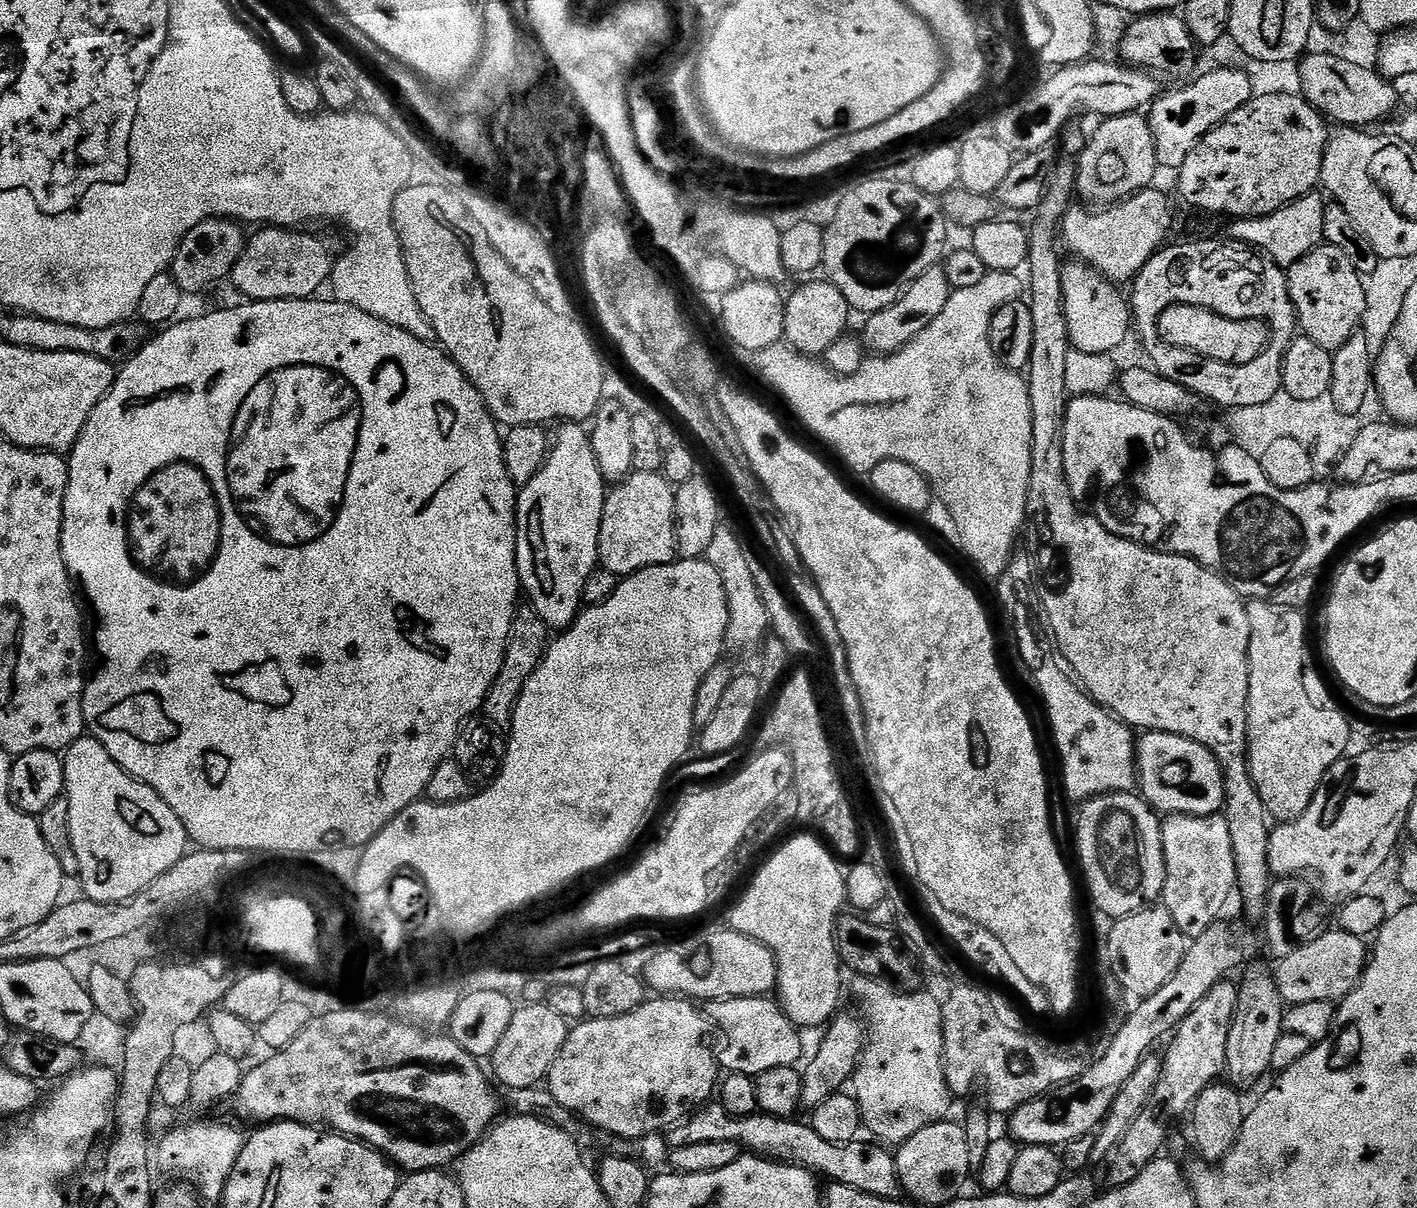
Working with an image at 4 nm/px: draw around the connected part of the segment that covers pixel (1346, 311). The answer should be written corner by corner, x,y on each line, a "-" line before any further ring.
1321,244
1310,254
1287,269
1288,293
1296,311
1298,328
1318,346
1334,353
1361,327
1367,310
1366,294
1363,293
1361,276
1350,263
1350,258
1338,250
1338,246

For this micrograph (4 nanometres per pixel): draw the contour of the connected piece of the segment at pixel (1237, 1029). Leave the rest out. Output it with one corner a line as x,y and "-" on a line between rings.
1271,971
1243,973
1244,981
1239,981
1238,1006
1234,1006
1234,1018
1230,1026
1230,1038
1226,1042
1226,1069
1227,1079
1237,1090
1251,1090
1257,1082
1269,1075
1274,1058
1274,1046
1278,1046
1278,1038
1284,1035
1284,1013
1286,1005
1284,999
1276,989
1276,978

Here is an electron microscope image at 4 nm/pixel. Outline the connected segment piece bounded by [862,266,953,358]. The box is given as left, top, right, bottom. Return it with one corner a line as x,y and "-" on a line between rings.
943,267
926,270
926,274
912,283
908,291
902,294
902,298
898,298
898,302
894,302
886,310
871,313
865,319
868,320
864,324
864,336
862,335
865,349
880,358
901,352
922,334
922,330
926,330
926,326
930,326
930,322
934,322
934,318
938,318
938,314
942,314
942,310
946,310
946,302
952,294
953,290
948,285

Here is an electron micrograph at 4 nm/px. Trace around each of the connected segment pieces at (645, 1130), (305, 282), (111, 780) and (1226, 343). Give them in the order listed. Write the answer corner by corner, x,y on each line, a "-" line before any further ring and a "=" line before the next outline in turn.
648,998
645,999
644,1005
637,1012
631,1012
622,1018
602,1018
601,1020
588,1018
583,1022
577,1023
569,1031
566,1046
562,1046
554,1066
548,1072
546,1081
548,1091
554,1094
554,1098
559,1104
566,1106
566,1110
570,1110
574,1115
579,1116
581,1120
592,1125
593,1128
601,1128
615,1136
640,1142
643,1141
643,1136
652,1136
655,1132
667,1133
713,1099
714,1093
718,1088
718,1081
722,1076
717,1053
715,1051
712,1053
712,1048
708,1045
710,1021
701,1009
699,1012
696,1008
699,1007
687,998
=
271,226
261,227
259,230
253,231
256,232
247,237
246,243
244,245
244,249
242,250
242,254
238,258
238,262
234,267
232,267
232,274
230,277
230,284
233,284
234,287
237,288
238,291
241,292
241,297
247,298
249,301
253,300
306,300
317,295
316,292
320,287
327,285
329,283
330,277
332,275
332,267
335,266
336,261
338,259
337,253
332,253
332,248
327,244
326,241
323,240
320,236
311,236
311,231
308,230
293,230
290,228
273,228
=
85,734
75,740
63,753
62,759
64,796
70,806
70,842
74,842
74,854
78,854
78,883
84,887
83,895
103,904
124,904
133,900
184,859
190,848
188,831
182,826
178,814
162,802
160,795
118,766
118,762
110,758
106,746
102,746
95,736
=
1172,301
1172,304
1165,305
1161,312
1157,312
1156,333
1164,347
1173,348
1173,351
1183,352
1184,355
1196,357
1200,362
1208,364
1220,364
1226,369
1244,369
1253,367
1263,359
1264,354
1274,344
1274,327
1269,316
1235,316
1224,315
1216,309
1198,307
1188,301

